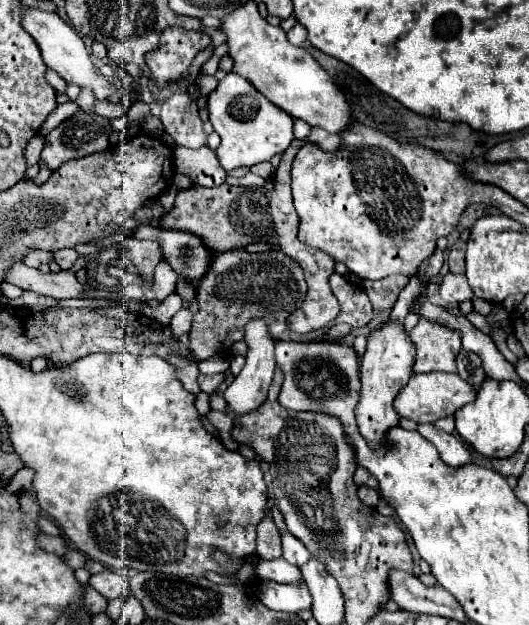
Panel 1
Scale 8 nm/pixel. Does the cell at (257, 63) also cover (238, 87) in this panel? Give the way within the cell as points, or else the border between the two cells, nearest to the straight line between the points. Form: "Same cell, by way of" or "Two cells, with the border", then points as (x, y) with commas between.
Two cells, with the border (230, 74), (236, 73), (238, 76), (244, 77), (257, 91), (262, 93), (262, 96), (270, 100), (274, 106), (287, 112), (293, 119)

